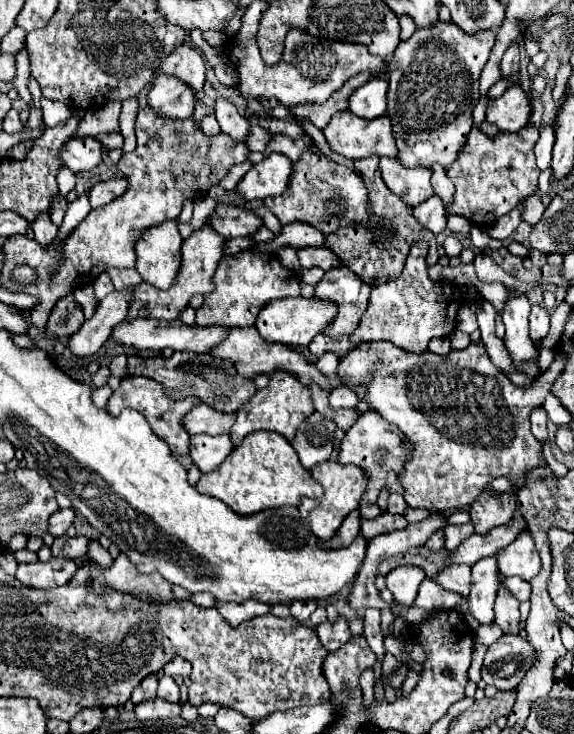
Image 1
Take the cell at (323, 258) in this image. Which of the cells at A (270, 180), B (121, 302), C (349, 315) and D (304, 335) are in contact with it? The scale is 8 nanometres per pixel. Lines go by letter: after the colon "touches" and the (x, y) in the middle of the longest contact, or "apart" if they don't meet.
A: apart
B: apart
C: touches (335, 268)
D: apart

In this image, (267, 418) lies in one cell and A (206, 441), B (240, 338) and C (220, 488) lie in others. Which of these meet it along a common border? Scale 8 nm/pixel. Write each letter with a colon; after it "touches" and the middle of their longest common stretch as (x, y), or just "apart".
A: touches (230, 440)
B: touches (293, 375)
C: touches (265, 430)

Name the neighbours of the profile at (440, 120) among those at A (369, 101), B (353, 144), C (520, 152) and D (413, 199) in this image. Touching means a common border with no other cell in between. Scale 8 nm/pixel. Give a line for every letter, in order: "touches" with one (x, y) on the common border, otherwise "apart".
A: touches (386, 96)
B: touches (392, 134)
C: touches (462, 147)
D: touches (411, 167)

